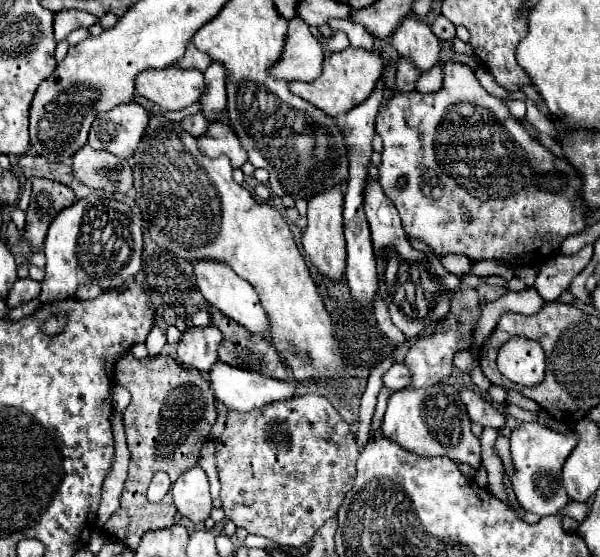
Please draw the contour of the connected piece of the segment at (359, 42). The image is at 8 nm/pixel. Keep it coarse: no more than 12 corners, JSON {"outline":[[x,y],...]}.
{"outline":[[334,19],[330,29],[348,35],[352,47],[374,47],[374,37],[354,21]]}

